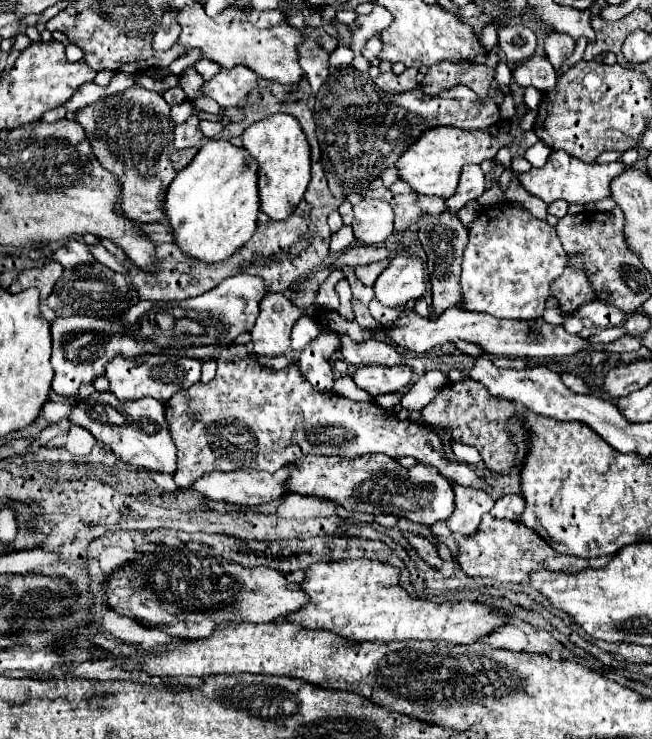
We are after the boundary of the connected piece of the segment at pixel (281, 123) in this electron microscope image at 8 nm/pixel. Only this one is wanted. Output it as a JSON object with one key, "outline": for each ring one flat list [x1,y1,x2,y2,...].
{"outline":[[275,113,253,123,243,133,243,147,259,161,259,195,261,211,271,219,287,219,299,205,311,181,311,147,299,121,287,113]]}

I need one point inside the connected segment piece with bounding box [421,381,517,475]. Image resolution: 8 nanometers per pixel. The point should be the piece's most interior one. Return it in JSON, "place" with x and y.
{"place":[476,418]}

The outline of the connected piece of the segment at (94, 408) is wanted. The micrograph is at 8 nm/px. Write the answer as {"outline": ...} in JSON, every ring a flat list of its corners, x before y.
{"outline":[[93,393,75,405,71,411,71,421,91,431,97,441,109,445,111,451,131,467,159,473,177,471,177,447,165,419,165,409,157,403,157,399,145,397,135,403,121,403,111,393]]}

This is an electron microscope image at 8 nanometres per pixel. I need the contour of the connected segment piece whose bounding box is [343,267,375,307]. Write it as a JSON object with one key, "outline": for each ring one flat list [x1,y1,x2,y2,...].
{"outline":[[345,267,343,271,345,271,345,277,347,277,349,285,351,285,353,297,355,297,359,303,363,303,365,307,369,307,369,303,371,303,371,299,373,299,373,295,375,295,373,289,371,289,371,287,365,287,365,285,355,277,355,273,353,273,351,267]]}

